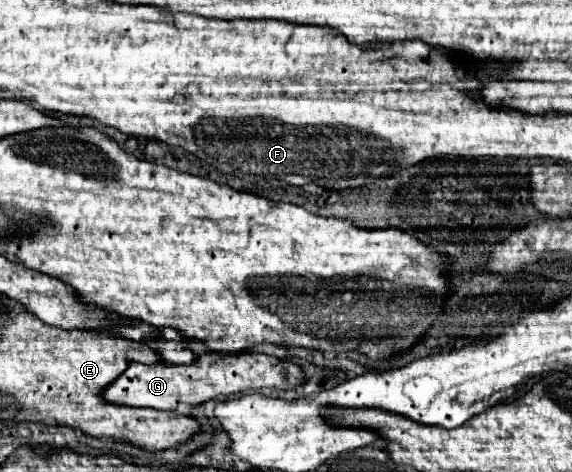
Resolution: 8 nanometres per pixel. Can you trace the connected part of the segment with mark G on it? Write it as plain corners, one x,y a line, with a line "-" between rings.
211,353
201,355
191,365
141,365
131,363
127,371
113,381
103,397
117,405
129,405
129,407
151,407
151,409
163,409
173,411
177,405
201,405
209,399
215,399
219,395
233,395
233,393
245,393
245,391
259,391
259,389
295,389
305,383
305,375
299,369
299,365
277,359
263,353

